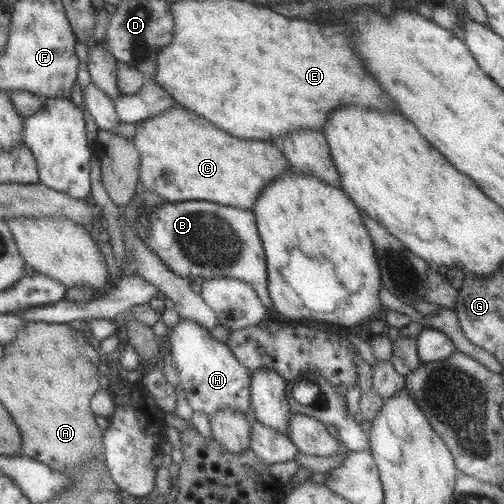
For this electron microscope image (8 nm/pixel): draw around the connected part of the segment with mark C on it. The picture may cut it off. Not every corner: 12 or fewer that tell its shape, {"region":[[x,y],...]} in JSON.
{"region":[[181,106],[136,124],[139,185],[252,210],[292,168]]}

